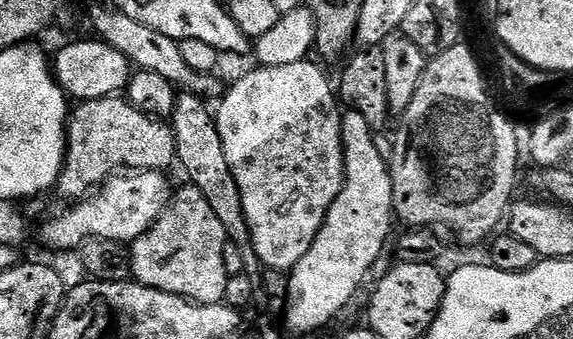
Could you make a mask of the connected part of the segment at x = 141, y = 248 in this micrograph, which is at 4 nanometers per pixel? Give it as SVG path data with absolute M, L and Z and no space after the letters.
M192 186L172 193L165 212L138 240L132 241L132 279L148 288L158 288L197 304L220 304L225 299L225 280L197 280L197 276L221 276L224 273L223 250L227 237L223 222L215 218L215 210L207 198Z

